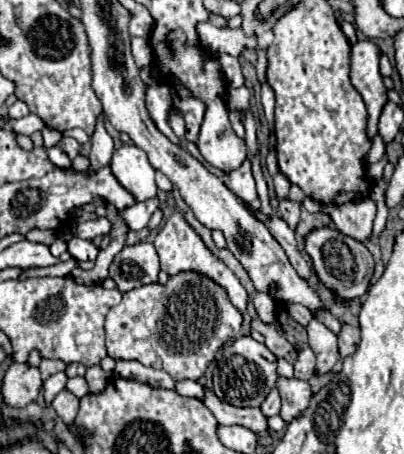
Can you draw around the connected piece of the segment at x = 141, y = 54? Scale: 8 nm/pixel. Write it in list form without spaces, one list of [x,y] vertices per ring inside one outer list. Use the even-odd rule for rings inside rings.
[[[134,37],[132,39],[132,53],[134,53],[134,61],[138,63],[138,67],[146,67],[152,61],[152,45],[148,39],[144,37]]]

